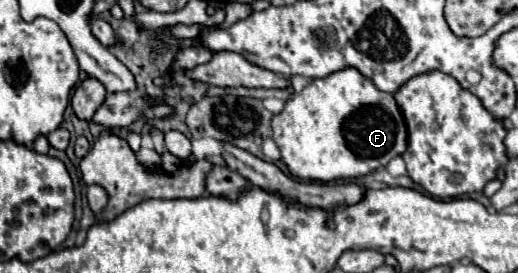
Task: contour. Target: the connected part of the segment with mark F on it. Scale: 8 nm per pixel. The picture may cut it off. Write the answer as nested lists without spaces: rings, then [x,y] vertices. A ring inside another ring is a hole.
[[[356,68],[332,72],[324,78],[314,78],[302,92],[290,96],[284,110],[272,118],[272,138],[282,152],[282,160],[290,174],[300,180],[330,182],[336,178],[356,178],[386,166],[394,156],[406,150],[406,122],[392,94],[384,94],[372,80],[364,78]]]

